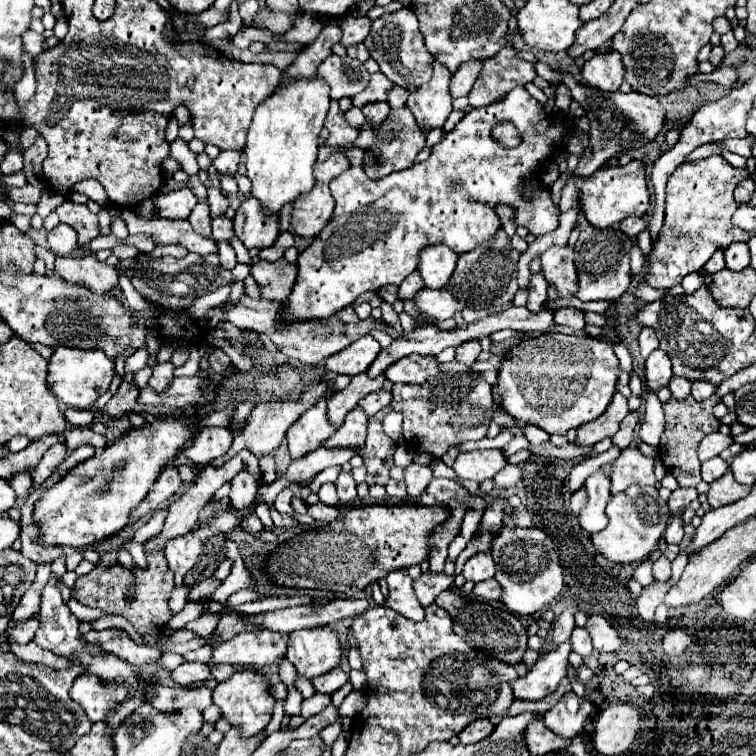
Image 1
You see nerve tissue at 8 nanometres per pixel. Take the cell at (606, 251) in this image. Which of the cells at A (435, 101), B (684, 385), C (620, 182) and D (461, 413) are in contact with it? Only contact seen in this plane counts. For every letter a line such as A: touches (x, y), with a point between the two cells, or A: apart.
A: apart
B: apart
C: touches (599, 226)
D: apart

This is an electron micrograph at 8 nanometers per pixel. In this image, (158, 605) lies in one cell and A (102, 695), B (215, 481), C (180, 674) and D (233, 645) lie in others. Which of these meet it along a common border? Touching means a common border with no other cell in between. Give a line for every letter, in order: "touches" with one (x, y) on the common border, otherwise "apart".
A: apart
B: touches (155, 553)
C: apart
D: apart

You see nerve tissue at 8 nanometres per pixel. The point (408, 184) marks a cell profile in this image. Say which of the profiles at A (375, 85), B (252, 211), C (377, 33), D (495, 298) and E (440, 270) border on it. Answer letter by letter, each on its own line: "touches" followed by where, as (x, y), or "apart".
A: apart
B: apart
C: apart
D: touches (483, 245)
E: touches (435, 244)

